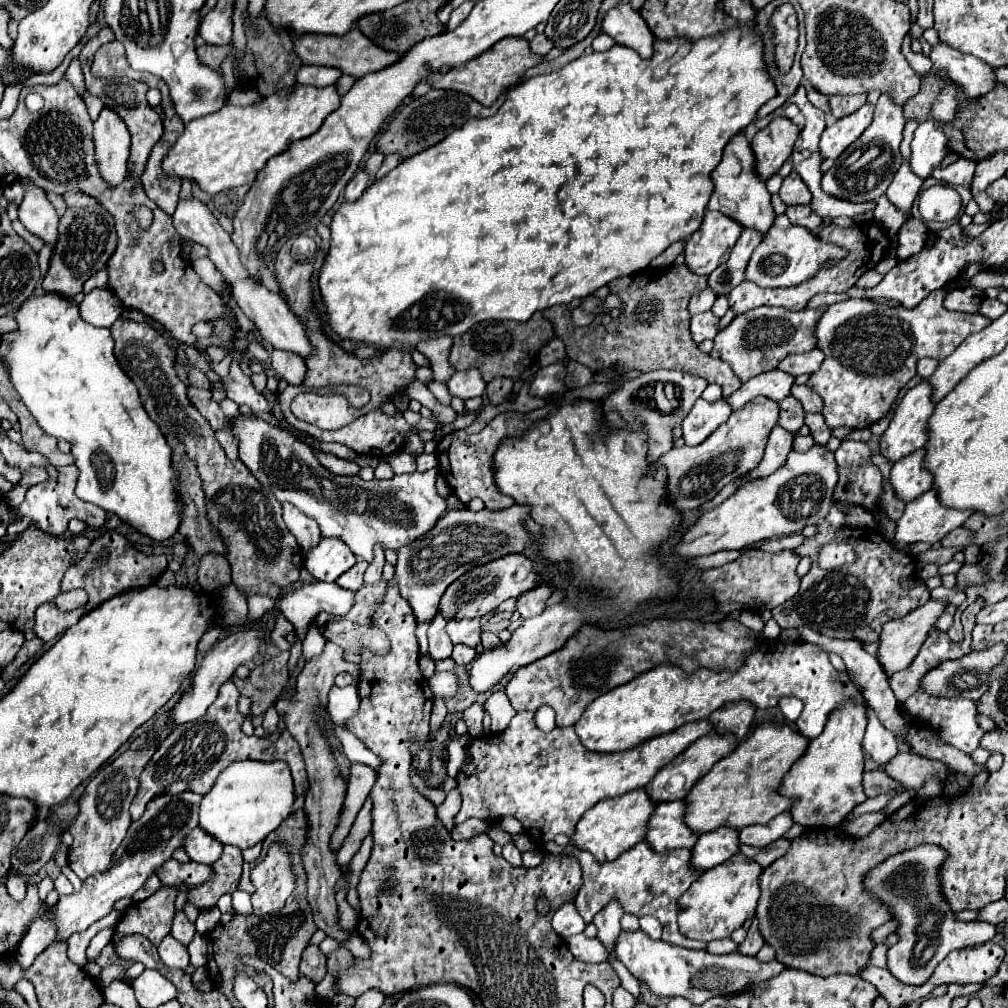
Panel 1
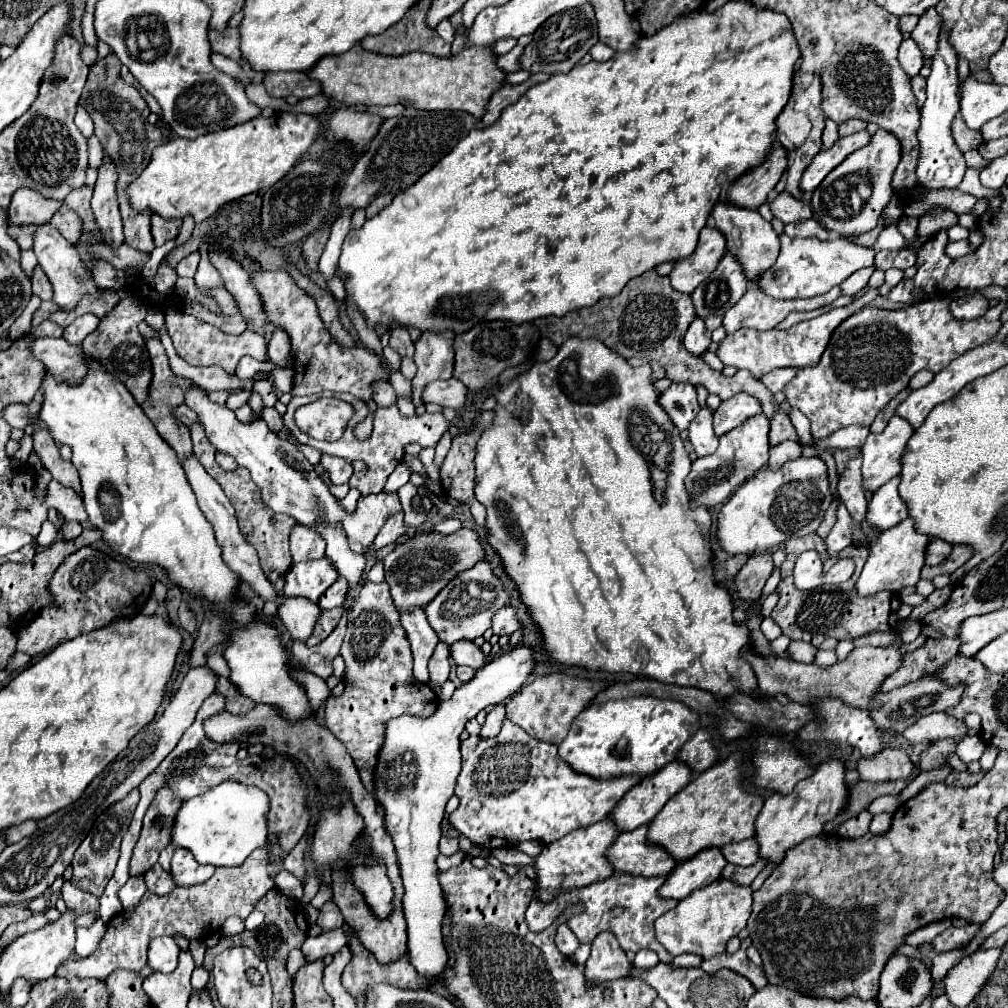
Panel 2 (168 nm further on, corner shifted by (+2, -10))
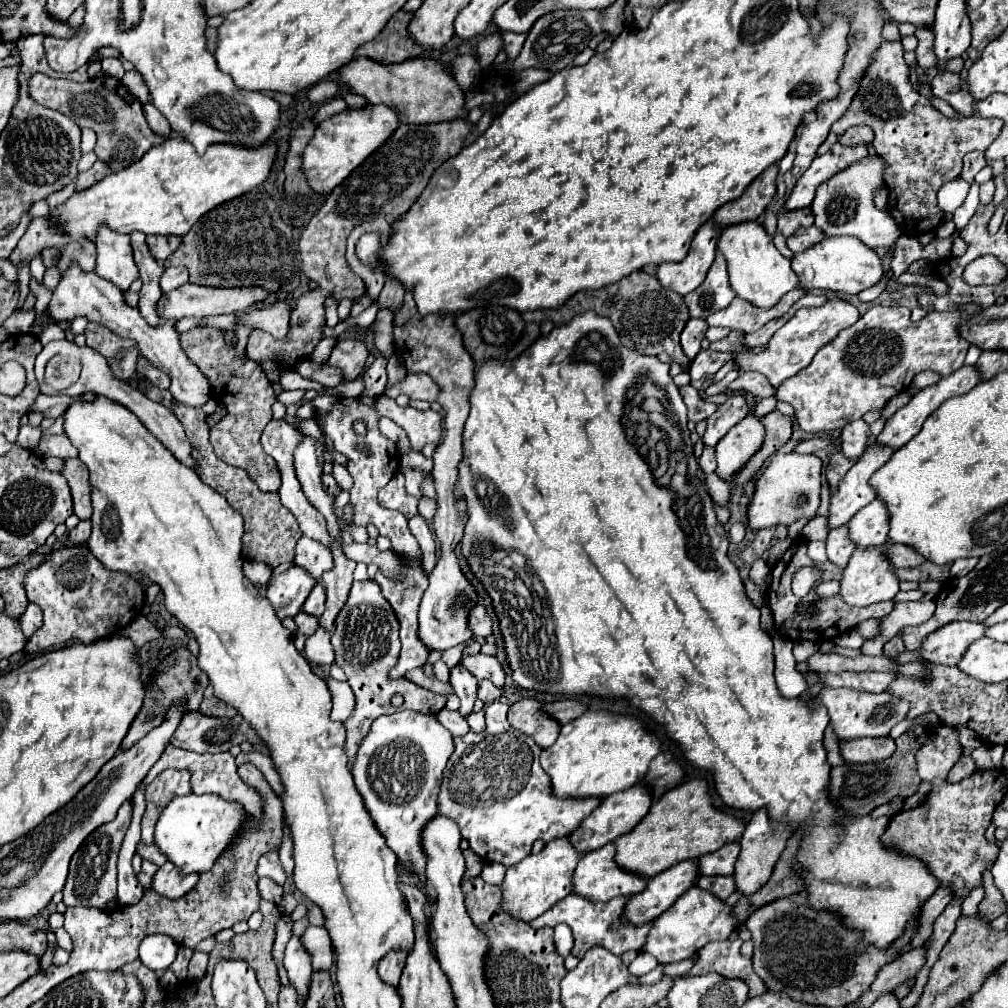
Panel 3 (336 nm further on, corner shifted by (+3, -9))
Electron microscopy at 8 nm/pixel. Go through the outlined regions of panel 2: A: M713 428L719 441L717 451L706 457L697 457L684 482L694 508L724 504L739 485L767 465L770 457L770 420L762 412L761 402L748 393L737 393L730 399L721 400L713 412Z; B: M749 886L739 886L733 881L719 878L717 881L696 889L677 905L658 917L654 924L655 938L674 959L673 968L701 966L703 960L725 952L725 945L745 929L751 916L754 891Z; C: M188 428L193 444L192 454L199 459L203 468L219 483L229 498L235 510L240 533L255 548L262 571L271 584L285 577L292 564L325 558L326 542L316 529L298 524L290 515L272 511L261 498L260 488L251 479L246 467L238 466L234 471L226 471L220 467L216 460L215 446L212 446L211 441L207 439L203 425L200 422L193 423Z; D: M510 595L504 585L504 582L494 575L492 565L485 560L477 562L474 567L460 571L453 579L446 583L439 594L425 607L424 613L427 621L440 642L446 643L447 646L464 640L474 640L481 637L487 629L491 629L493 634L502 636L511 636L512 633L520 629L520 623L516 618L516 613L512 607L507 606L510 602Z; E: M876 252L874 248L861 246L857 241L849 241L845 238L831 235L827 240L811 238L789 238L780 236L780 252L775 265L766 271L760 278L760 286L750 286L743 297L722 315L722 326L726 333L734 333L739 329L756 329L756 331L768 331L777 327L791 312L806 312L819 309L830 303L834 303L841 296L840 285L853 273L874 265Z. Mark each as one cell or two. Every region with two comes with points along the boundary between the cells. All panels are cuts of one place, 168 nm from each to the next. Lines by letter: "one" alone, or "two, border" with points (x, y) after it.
A: two, border (762, 412), (747, 418), (718, 437)
B: two, border (674, 958), (681, 953), (692, 953), (704, 959)
C: two, border (298, 524), (289, 534), (289, 553), (292, 563)
D: two, border (506, 606), (503, 606), (490, 619), (490, 628)
E: two, border (759, 286), (765, 293), (775, 298), (811, 297), (823, 294), (835, 285), (838, 286)

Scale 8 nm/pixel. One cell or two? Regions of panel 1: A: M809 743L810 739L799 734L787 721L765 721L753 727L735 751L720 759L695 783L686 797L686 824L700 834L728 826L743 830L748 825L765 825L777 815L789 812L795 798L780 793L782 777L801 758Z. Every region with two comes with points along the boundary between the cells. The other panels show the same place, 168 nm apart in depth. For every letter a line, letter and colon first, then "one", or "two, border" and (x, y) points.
A: one

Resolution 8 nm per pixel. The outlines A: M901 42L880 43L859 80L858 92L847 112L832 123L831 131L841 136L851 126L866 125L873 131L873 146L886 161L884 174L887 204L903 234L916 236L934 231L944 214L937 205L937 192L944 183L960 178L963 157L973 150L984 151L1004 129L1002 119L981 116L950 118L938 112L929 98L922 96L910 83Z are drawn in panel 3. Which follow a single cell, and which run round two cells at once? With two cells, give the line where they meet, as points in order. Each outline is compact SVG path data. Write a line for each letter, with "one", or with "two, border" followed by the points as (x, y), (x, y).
A: one

